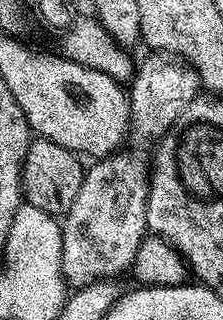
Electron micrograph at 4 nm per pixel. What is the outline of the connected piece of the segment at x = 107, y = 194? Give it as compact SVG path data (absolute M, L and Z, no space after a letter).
M116 152L108 157L92 161L92 166L86 167L83 183L81 184L81 192L77 192L77 200L73 200L73 204L68 208L65 217L62 219L63 228L63 276L67 280L68 287L78 288L80 286L88 286L100 280L115 280L120 276L122 270L130 271L132 269L135 257L139 251L140 244L143 243L147 229L147 188L149 185L149 162L142 158L139 154L123 154L124 152Z

